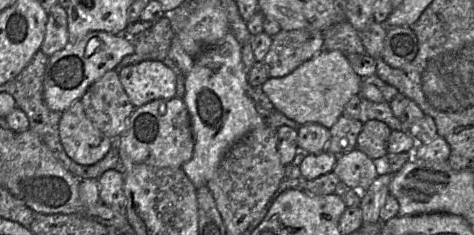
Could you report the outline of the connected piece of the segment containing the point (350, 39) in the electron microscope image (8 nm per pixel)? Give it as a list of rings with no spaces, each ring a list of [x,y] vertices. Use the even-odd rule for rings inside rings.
[[[344,20],[324,32],[323,50],[339,51],[345,56],[366,53],[360,32]]]

